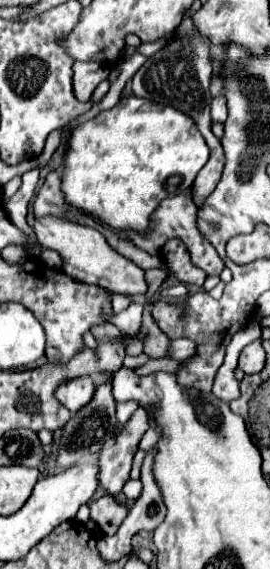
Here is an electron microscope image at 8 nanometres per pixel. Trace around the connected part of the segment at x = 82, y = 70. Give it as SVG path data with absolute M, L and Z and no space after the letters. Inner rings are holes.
M76 61L72 69L74 69L74 93L78 101L90 101L92 91L108 77L108 69L94 61L90 63Z

